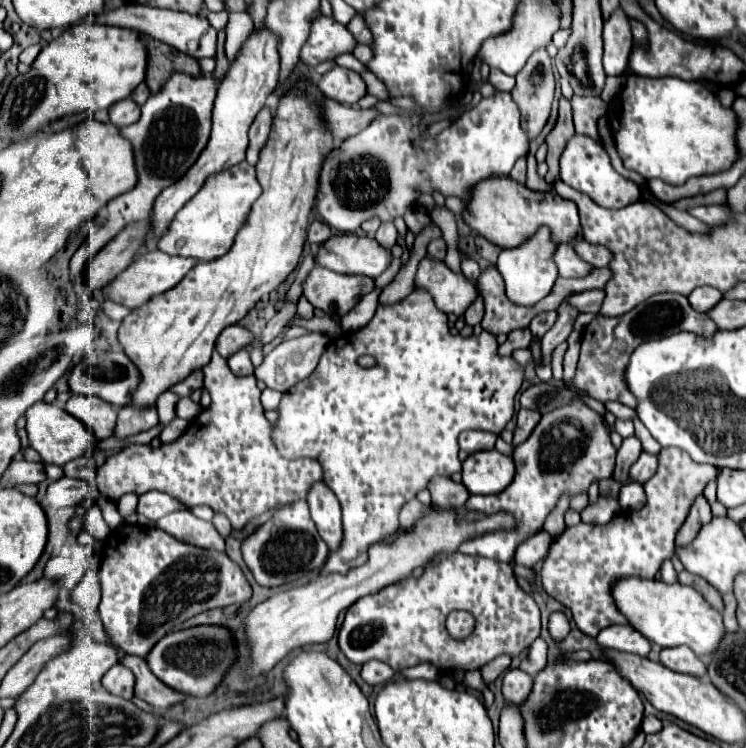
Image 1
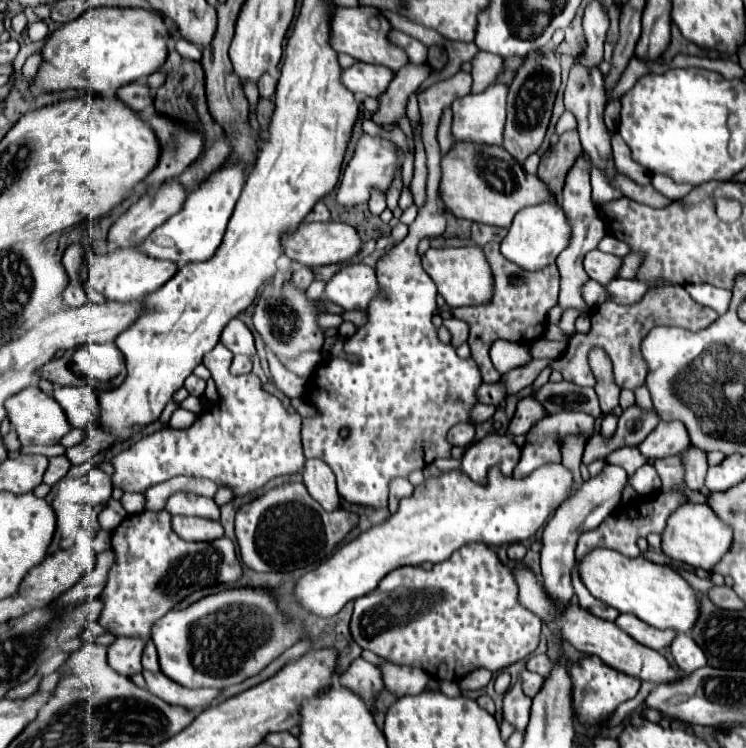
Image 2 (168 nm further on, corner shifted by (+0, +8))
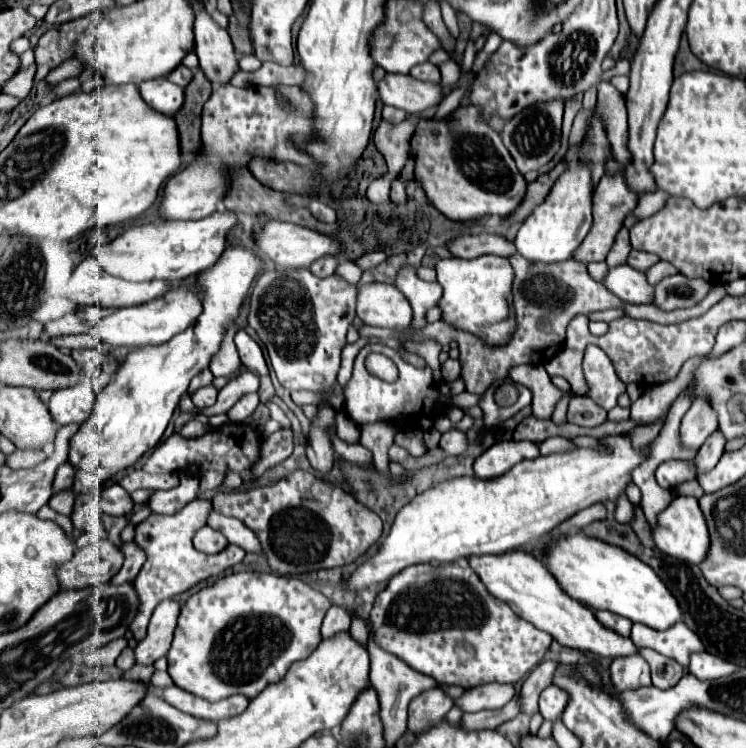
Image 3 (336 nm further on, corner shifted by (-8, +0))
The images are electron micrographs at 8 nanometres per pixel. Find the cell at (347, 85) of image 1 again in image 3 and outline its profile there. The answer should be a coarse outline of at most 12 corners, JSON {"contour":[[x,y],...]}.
{"contour":[[403,74],[377,84],[383,104],[417,114],[441,100],[439,84]]}

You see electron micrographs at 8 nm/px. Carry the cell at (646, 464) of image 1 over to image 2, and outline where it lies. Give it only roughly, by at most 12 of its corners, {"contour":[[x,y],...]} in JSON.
{"contour":[[679,420],[661,422],[639,450],[649,460],[691,444]]}

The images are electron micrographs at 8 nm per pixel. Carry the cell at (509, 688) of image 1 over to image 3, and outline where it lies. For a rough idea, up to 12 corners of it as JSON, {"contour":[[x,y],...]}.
{"contour":[[555,684],[539,696],[539,712],[555,722],[561,716],[567,694]]}

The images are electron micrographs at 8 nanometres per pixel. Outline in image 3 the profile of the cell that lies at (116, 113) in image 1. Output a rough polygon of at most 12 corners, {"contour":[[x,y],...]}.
{"contour":[[167,78],[139,84],[141,98],[161,114],[175,114],[183,88]]}

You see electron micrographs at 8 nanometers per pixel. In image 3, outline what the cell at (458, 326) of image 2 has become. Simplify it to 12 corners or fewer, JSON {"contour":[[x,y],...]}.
{"contour":[[449,358],[441,366],[442,377],[449,382],[461,374],[459,358]]}

